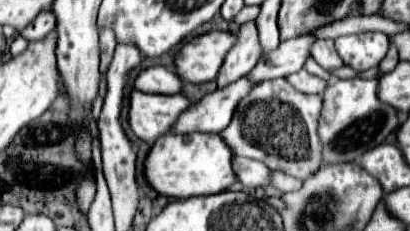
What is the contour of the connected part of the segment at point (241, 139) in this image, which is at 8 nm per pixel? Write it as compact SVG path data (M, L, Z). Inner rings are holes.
M286 78L264 80L252 86L252 94L242 98L236 106L236 116L220 132L228 148L246 158L264 162L270 170L280 170L300 180L310 178L322 160L322 146L318 136L318 118L322 98L318 94L304 94L296 90Z

